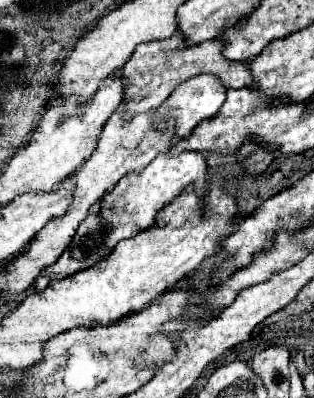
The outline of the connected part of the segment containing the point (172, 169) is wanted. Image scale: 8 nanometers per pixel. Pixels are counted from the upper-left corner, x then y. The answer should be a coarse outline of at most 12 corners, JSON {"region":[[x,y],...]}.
{"region":[[202,152],[158,154],[102,198],[114,248],[186,186],[204,200]]}

